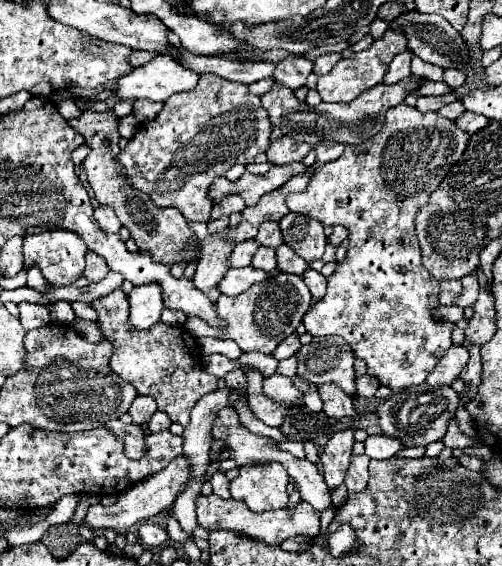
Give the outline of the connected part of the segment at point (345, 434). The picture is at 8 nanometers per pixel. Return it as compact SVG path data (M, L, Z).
M343 429L343 431L333 433L333 437L329 439L329 443L325 445L325 449L321 453L323 475L331 489L343 483L345 471L351 463L351 449L355 443L353 433L355 433L353 429Z

